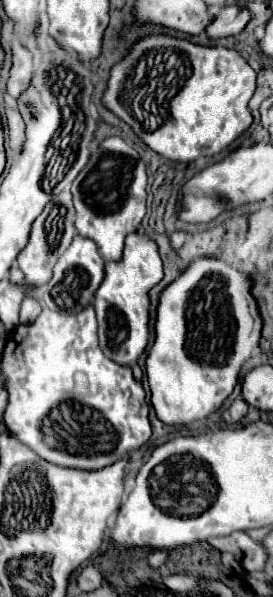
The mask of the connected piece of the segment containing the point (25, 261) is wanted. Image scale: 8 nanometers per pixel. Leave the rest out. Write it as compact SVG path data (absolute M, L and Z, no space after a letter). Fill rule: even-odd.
M55 201L49 203L47 209L35 219L31 229L31 239L17 257L17 265L25 273L27 297L37 299L41 305L43 305L43 299L39 297L39 291L43 289L45 283L49 283L49 277L53 277L53 267L57 263L57 259L53 259L53 253L49 249L47 231L45 231L45 219L51 207L55 207Z

